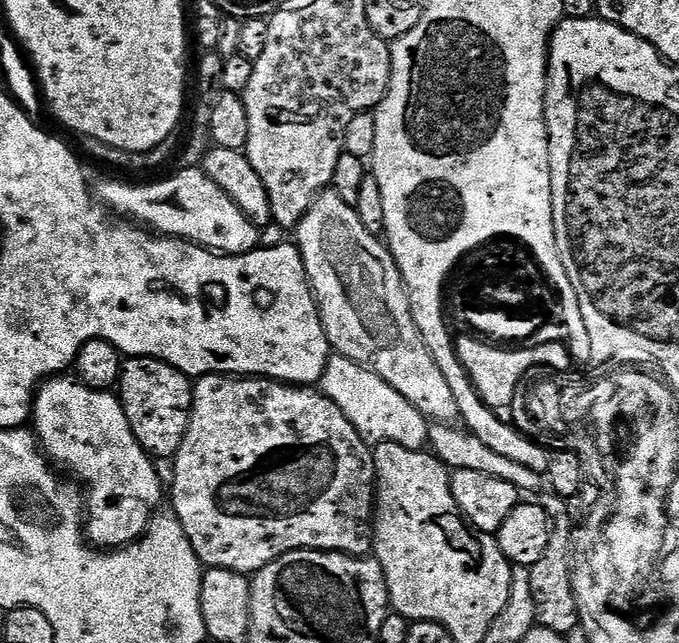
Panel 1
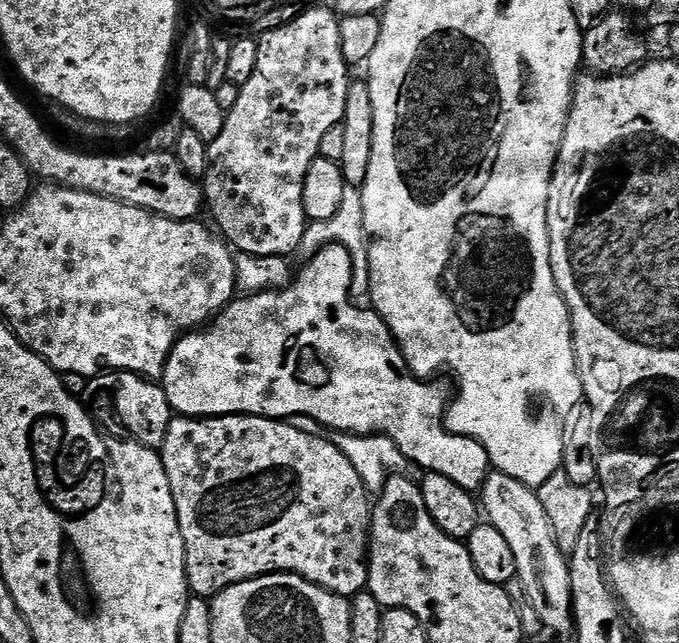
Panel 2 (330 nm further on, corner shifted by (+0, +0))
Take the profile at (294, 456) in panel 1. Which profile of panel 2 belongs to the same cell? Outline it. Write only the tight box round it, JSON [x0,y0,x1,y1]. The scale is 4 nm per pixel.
[159,415,374,598]

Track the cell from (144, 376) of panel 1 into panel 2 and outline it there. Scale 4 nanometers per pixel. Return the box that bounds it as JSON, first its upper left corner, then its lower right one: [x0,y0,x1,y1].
[87,370,174,448]

